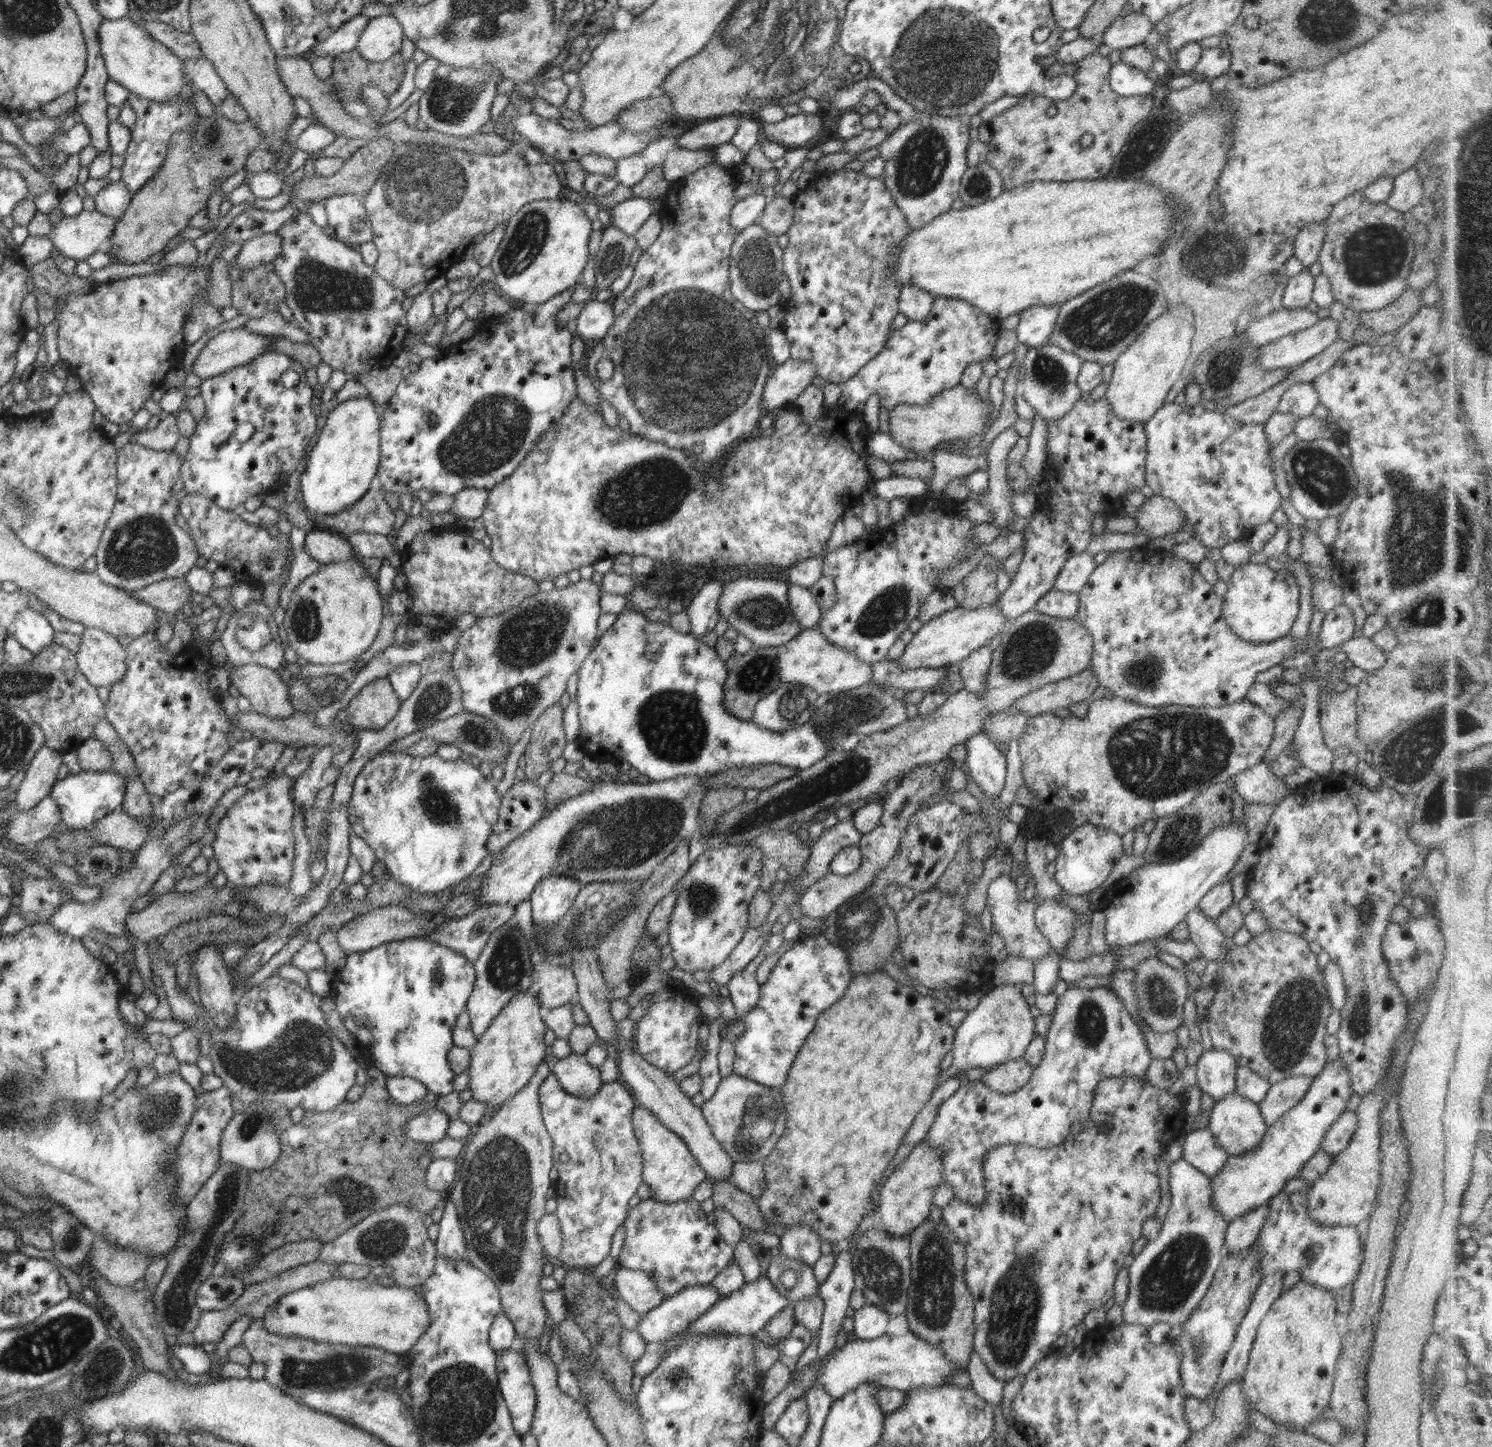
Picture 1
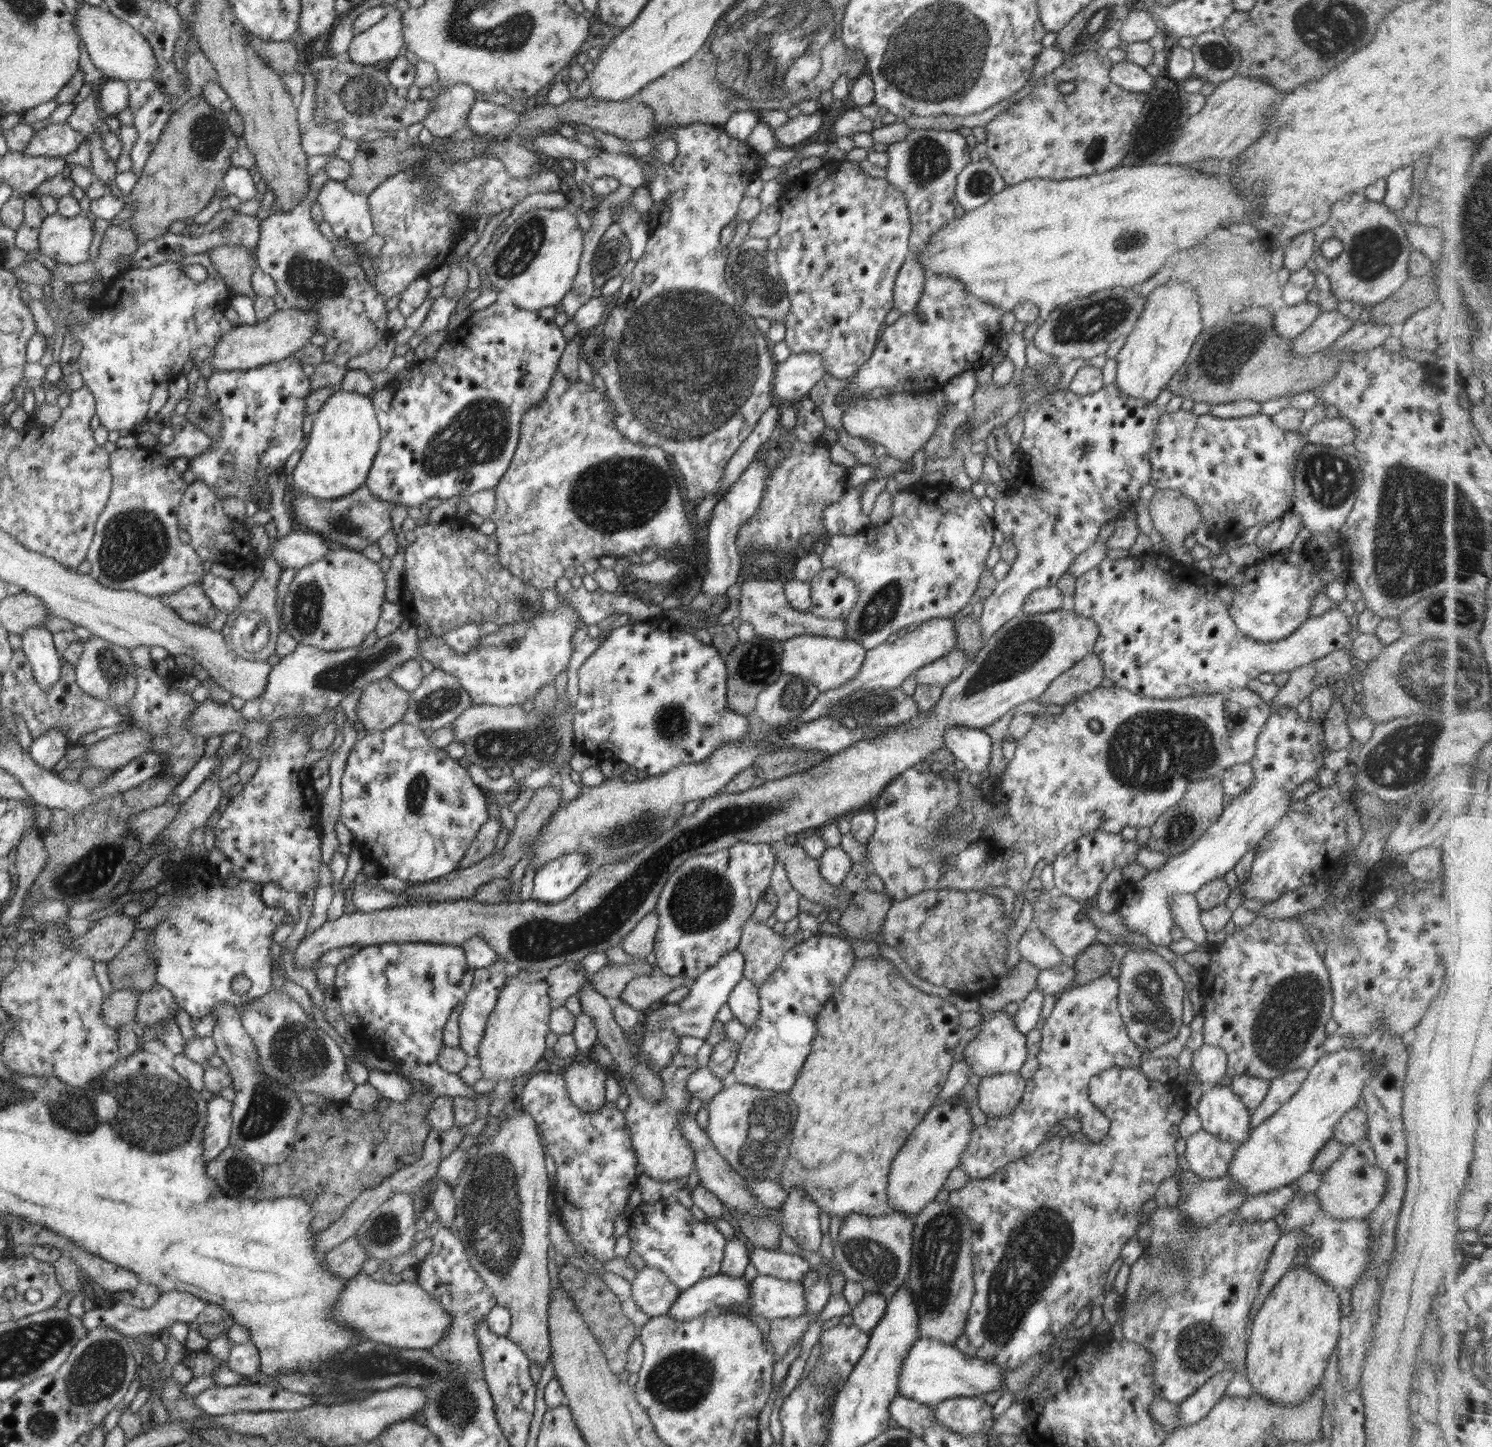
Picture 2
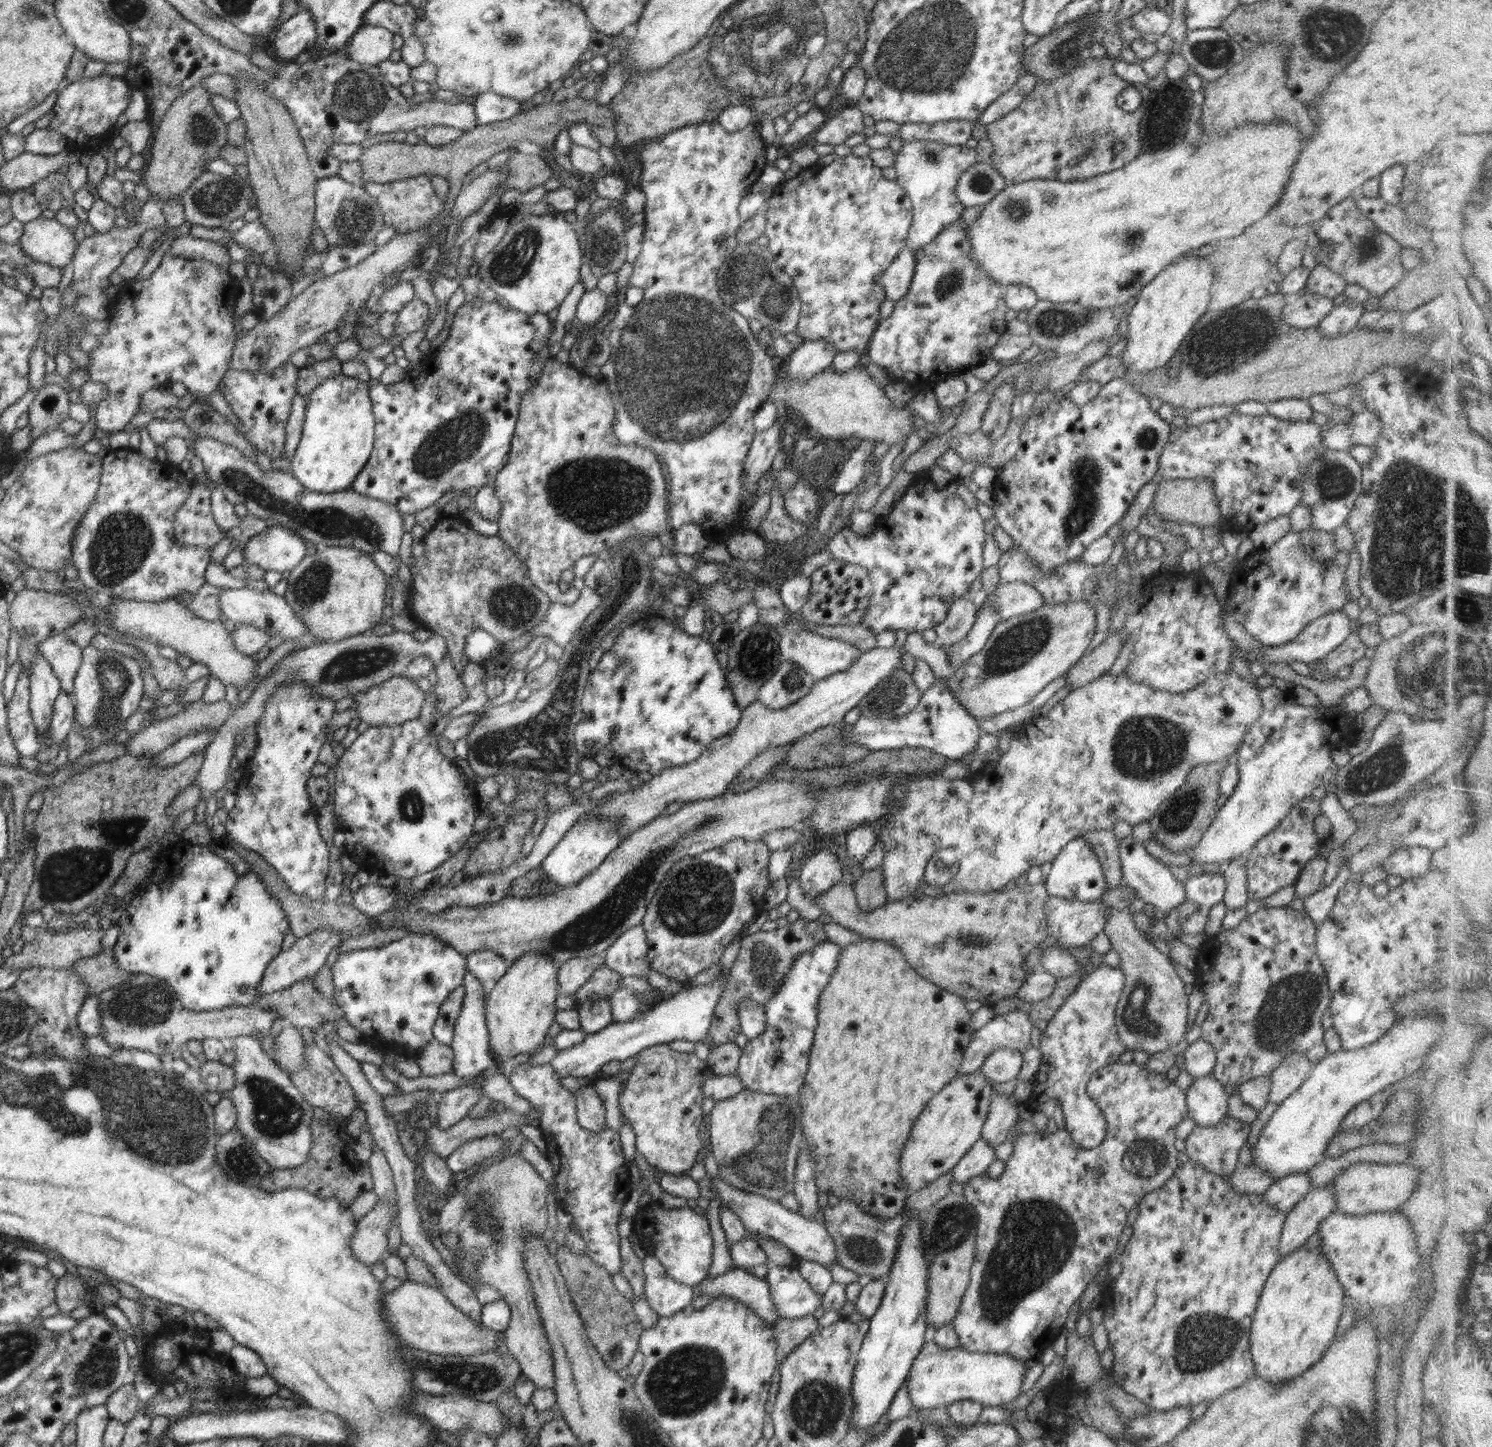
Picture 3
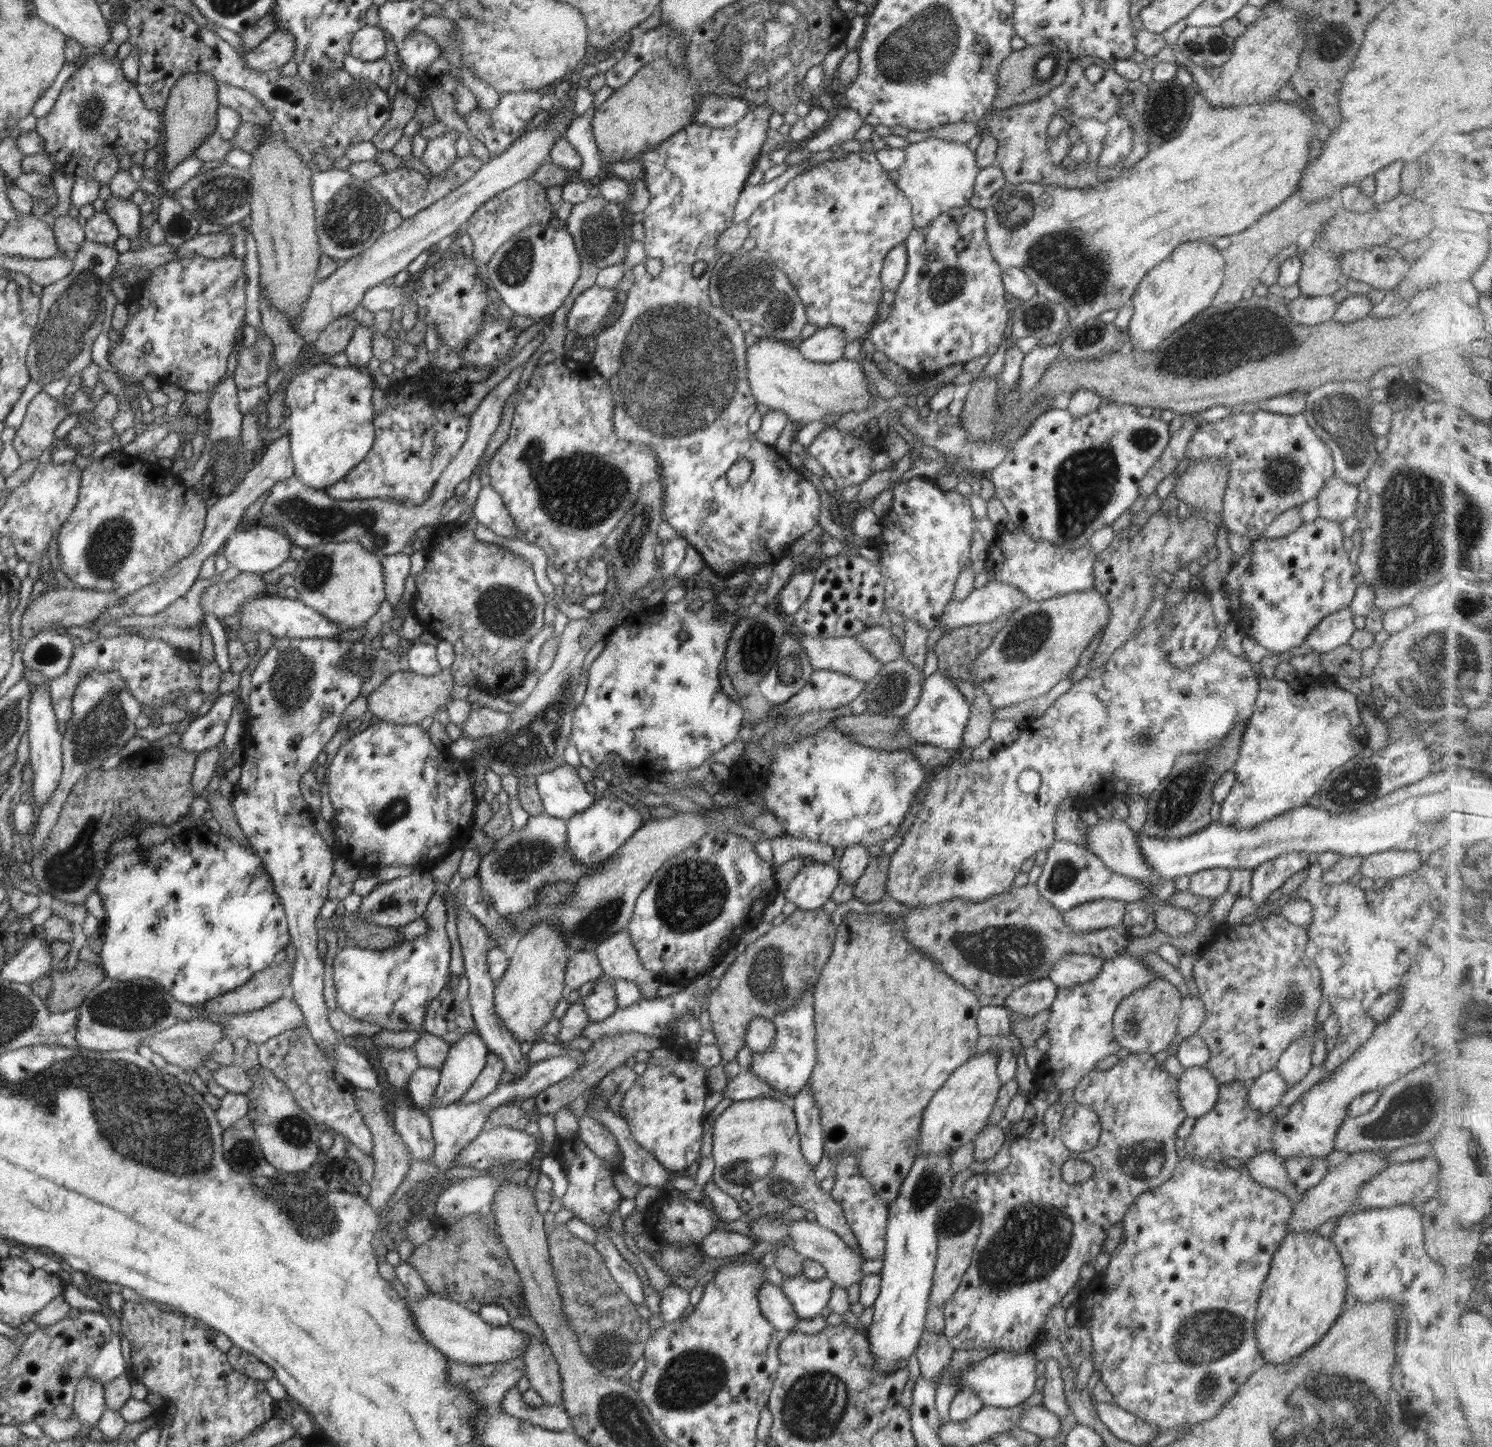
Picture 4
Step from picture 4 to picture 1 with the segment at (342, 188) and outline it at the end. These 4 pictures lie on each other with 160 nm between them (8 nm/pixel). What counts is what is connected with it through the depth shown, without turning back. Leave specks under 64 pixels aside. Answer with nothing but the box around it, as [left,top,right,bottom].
[324,195,373,244]

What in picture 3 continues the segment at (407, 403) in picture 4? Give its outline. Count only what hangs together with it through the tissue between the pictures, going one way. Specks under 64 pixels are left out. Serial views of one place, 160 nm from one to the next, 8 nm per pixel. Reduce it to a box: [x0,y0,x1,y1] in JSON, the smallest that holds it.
[350,297,551,514]

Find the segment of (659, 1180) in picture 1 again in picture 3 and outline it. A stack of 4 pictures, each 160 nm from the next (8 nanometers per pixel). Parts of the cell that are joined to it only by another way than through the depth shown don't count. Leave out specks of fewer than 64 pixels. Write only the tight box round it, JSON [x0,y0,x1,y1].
[619,1045,708,1175]

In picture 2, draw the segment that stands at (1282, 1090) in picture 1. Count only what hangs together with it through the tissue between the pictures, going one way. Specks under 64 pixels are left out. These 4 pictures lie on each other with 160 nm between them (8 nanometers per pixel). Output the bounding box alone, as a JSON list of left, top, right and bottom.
[1250,1069,1309,1133]

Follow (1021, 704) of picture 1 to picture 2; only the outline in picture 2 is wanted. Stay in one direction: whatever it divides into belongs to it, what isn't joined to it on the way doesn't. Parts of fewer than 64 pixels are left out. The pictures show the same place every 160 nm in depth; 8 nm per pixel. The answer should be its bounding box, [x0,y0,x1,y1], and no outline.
[1038,652,1104,705]

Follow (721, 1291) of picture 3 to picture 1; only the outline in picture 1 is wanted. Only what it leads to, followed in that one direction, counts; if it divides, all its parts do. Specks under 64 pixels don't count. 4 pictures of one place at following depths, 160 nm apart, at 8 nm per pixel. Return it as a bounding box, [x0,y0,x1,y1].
[636,1284,718,1344]

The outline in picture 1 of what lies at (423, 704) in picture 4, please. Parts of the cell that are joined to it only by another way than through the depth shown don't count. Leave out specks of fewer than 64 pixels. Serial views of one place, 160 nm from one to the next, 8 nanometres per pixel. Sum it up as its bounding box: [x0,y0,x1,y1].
[344,678,401,730]

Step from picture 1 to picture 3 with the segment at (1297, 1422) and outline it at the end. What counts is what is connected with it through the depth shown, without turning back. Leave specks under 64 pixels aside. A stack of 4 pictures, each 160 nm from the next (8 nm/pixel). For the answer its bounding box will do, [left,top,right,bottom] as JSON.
[1249,1246,1347,1384]

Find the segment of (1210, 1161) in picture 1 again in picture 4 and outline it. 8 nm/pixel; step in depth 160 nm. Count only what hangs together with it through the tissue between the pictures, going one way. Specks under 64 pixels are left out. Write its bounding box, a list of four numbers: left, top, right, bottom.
[1185,1081,1277,1162]

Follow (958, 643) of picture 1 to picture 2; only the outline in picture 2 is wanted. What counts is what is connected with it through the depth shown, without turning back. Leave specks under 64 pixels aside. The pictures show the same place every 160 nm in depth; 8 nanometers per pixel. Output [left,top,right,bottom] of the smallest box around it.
[770,618,957,730]

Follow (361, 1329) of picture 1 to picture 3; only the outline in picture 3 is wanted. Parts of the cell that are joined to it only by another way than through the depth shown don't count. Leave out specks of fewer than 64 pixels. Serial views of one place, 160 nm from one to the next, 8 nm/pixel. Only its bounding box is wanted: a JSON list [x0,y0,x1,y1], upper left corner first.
[382,1280,505,1356]

